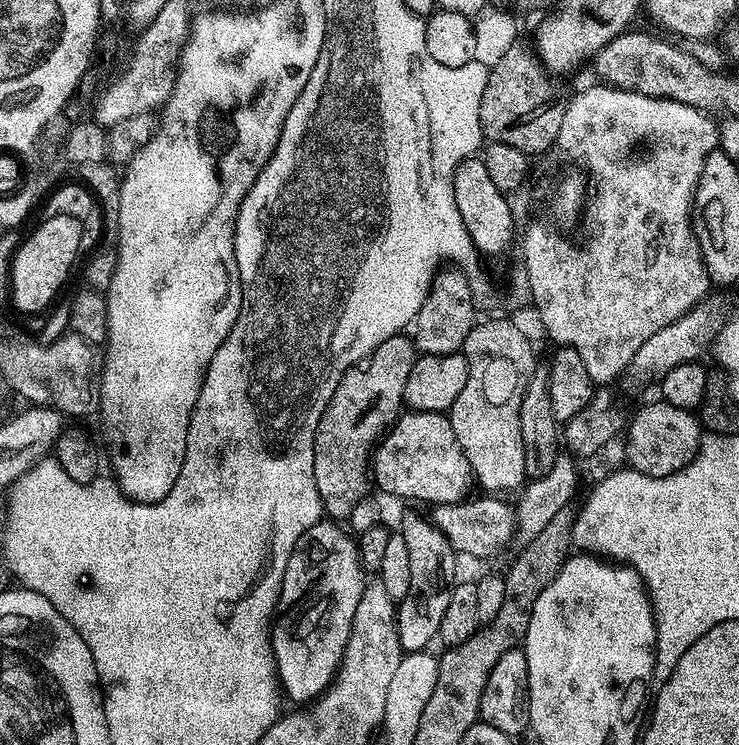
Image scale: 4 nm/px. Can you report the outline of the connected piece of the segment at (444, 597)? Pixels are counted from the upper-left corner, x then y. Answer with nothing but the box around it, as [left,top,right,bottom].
[396,516,458,653]

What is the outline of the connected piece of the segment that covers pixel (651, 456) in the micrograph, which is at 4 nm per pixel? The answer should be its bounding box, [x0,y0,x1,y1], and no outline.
[624,398,702,476]

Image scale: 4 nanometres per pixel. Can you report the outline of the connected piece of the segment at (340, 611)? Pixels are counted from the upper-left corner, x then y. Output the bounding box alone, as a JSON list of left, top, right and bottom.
[270,522,366,702]

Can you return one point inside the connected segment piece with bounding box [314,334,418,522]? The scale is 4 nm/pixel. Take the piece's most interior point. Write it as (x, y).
(370, 398)

